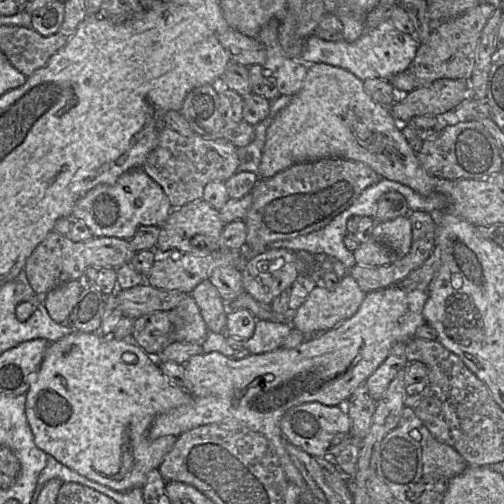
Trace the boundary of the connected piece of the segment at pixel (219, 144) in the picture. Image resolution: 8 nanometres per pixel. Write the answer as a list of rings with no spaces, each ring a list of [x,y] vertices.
[[[164,126],[142,169],[162,187],[172,207],[179,208],[202,199],[204,188],[209,182],[225,182],[237,172],[238,166],[237,147],[228,140],[207,140],[197,134],[186,137]]]

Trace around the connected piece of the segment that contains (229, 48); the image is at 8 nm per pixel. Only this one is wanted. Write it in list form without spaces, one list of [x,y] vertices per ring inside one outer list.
[[[227,29],[219,35],[219,41],[233,62],[249,67],[253,64],[263,66],[266,61],[266,49],[257,38]]]

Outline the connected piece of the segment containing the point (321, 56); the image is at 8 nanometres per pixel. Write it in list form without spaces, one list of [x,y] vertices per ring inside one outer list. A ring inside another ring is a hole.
[[[386,20],[373,29],[366,29],[366,31],[353,42],[347,42],[345,40],[336,42],[326,41],[313,35],[307,39],[305,48],[300,55],[299,60],[308,65],[315,63],[325,63],[340,67],[350,71],[362,81],[373,78],[390,80],[393,76],[403,72],[409,67],[416,56],[419,45],[420,42],[417,40],[417,34],[415,38],[411,34],[403,33],[396,29],[391,20]]]

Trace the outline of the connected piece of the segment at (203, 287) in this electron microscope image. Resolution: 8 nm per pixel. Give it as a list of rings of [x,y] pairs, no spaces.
[[[209,281],[200,282],[190,293],[197,303],[209,332],[225,332],[228,308],[216,287]]]

